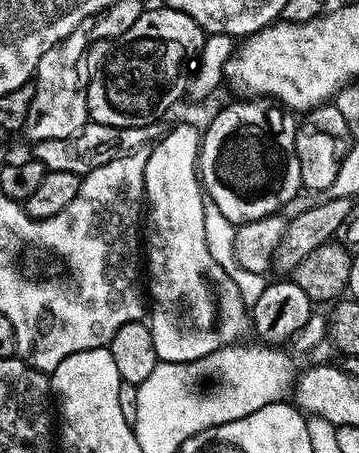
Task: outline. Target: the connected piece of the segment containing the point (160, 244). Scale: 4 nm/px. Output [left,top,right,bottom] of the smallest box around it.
[144,125,239,365]

